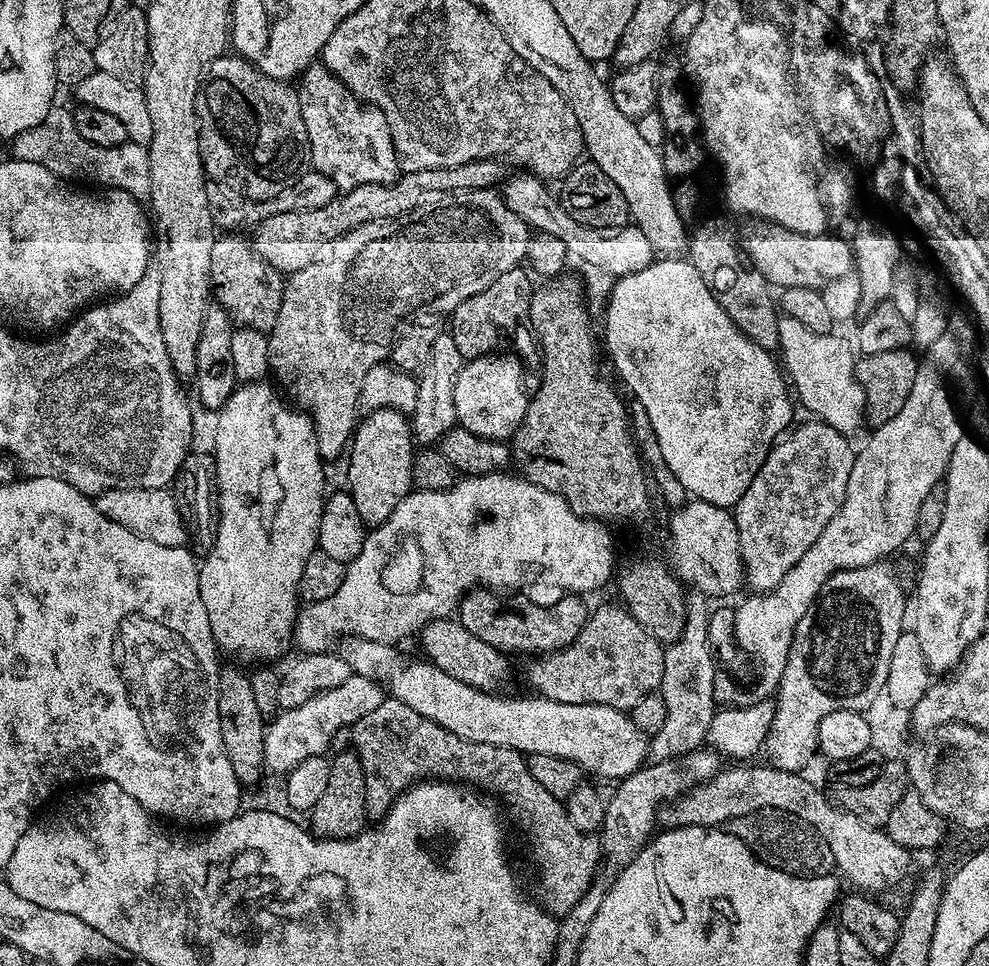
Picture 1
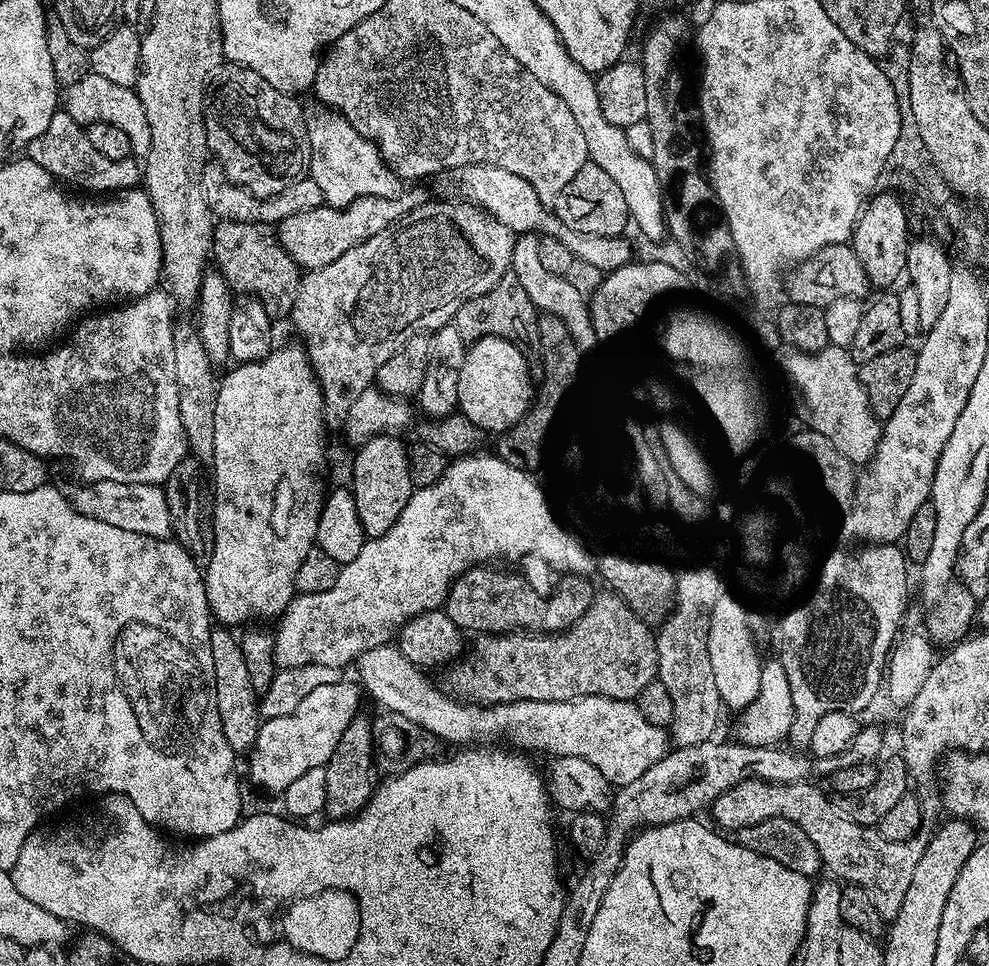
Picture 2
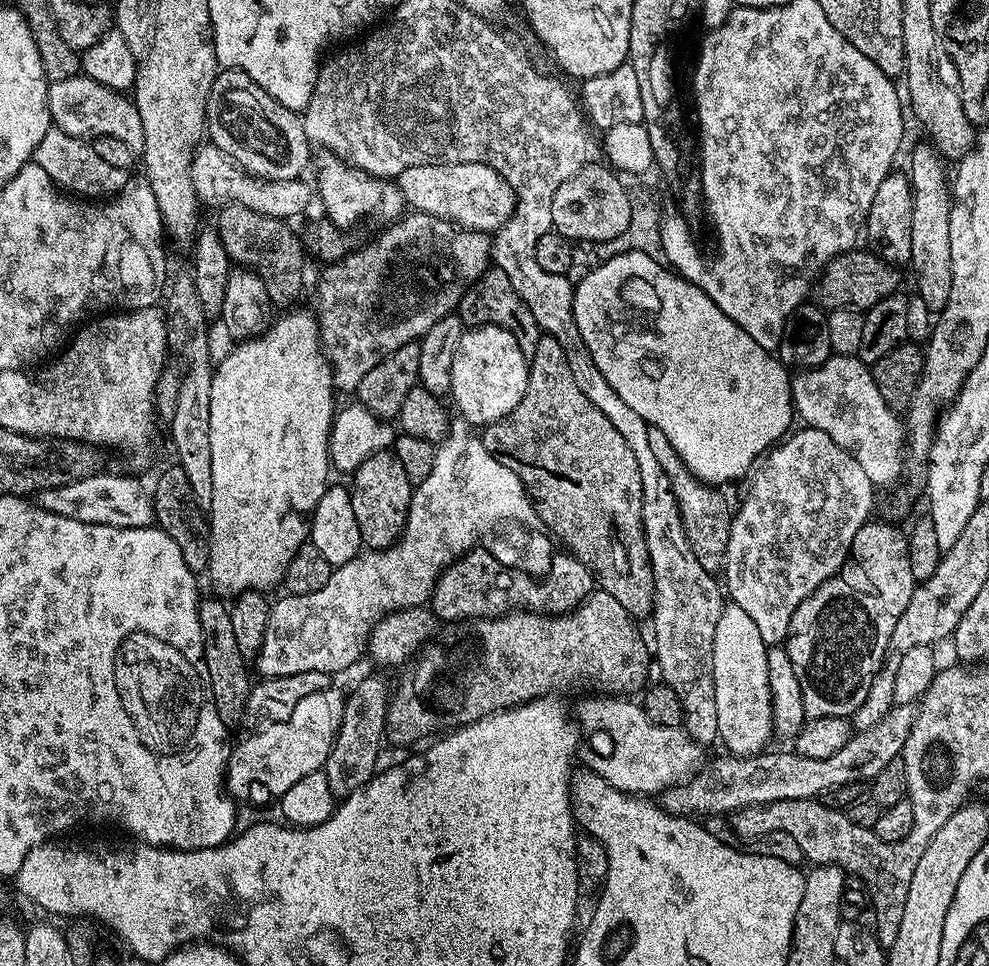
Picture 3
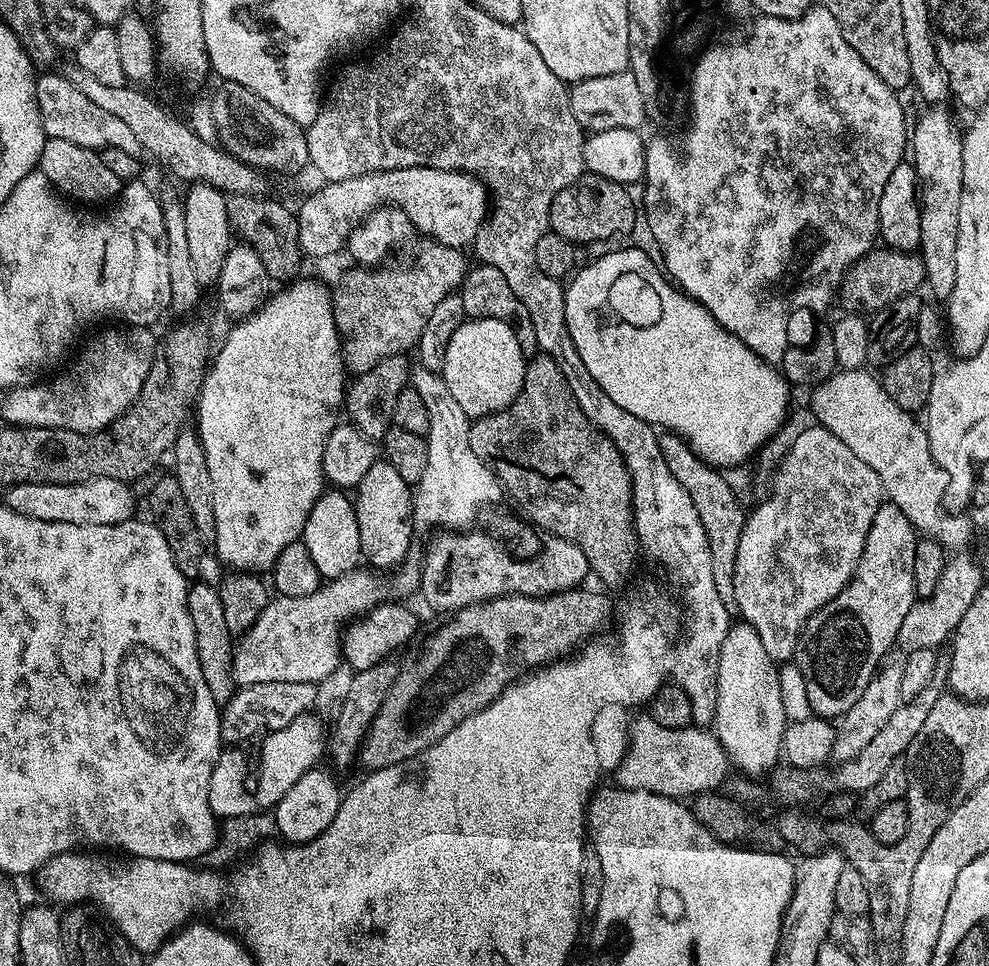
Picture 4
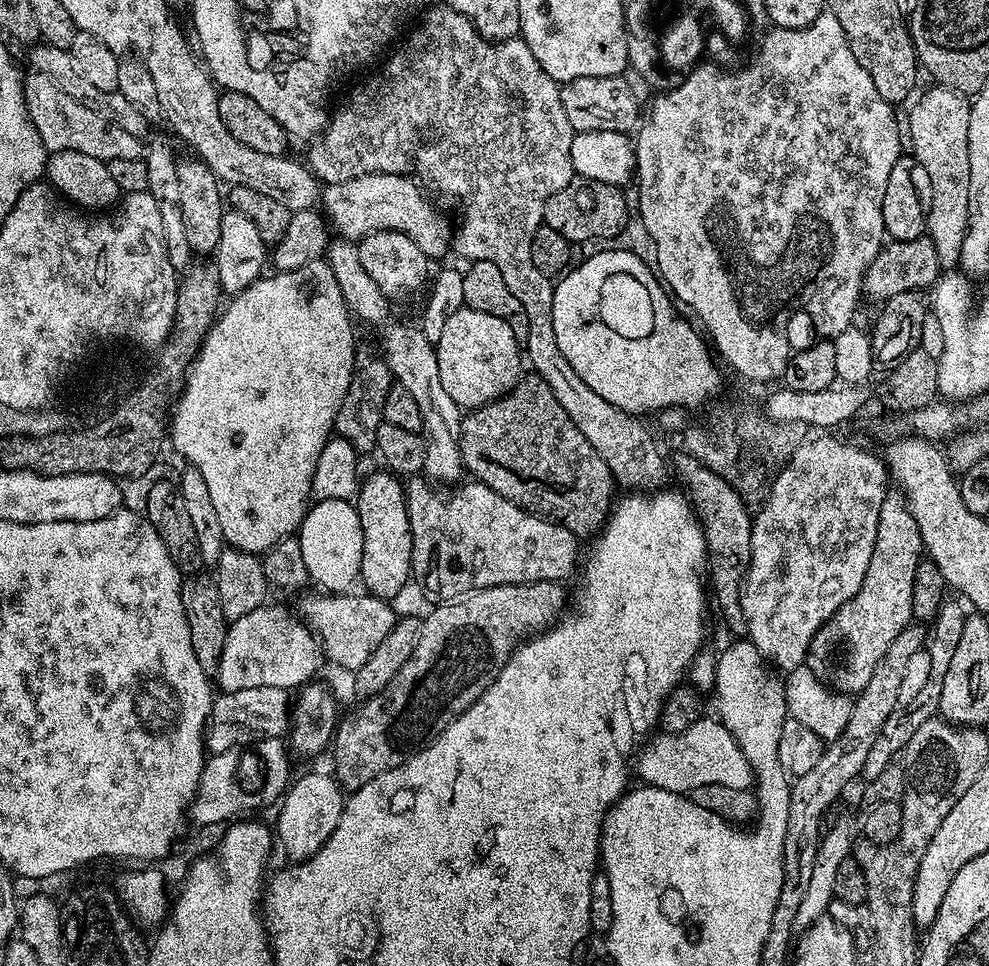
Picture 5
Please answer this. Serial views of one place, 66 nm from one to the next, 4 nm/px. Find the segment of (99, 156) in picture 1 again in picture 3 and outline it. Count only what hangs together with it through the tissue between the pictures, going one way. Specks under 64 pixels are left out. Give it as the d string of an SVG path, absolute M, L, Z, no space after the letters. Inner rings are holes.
M58 127L49 128L46 137L35 148L33 161L45 170L48 177L63 191L86 200L108 198L124 188L129 171L115 168L97 155L94 146L79 136L68 135Z

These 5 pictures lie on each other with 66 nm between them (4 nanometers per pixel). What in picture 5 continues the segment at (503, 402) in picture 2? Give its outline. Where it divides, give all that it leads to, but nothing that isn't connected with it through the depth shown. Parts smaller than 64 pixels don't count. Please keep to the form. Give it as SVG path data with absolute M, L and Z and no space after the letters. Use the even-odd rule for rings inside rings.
M462 307L450 315L442 329L442 338L434 345L442 390L454 398L462 410L485 407L511 393L521 379L522 344L514 330L492 314Z

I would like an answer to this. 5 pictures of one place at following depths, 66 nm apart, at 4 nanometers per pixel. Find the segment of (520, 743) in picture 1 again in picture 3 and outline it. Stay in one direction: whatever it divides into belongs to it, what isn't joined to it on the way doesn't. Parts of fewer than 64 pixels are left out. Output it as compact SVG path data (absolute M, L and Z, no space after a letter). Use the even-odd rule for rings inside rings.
M632 698L588 700L580 708L581 729L605 732L612 739L612 753L594 764L594 770L625 794L659 794L696 775L705 759L705 749L683 727L658 726L646 718L643 707Z

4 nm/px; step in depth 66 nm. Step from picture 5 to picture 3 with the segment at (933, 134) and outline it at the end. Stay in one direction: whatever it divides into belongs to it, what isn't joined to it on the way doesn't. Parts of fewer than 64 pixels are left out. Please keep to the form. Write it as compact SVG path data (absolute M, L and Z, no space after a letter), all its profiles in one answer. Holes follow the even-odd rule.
M923 142L912 152L912 217L910 218L910 271L916 275L915 295L926 302L934 314L946 306L950 298L950 172L944 169L945 157L931 143Z

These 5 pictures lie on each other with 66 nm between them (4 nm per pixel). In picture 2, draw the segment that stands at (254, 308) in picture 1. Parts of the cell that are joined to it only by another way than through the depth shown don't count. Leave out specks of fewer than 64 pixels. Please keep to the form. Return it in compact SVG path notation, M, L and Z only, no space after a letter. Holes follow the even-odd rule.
M220 220L212 230L211 259L218 271L226 278L233 293L243 294L245 297L262 302L266 314L270 314L273 318L287 317L291 313L294 298L298 298L302 269L294 262L294 258L290 258L290 254L286 254L277 233L269 225L254 221Z

